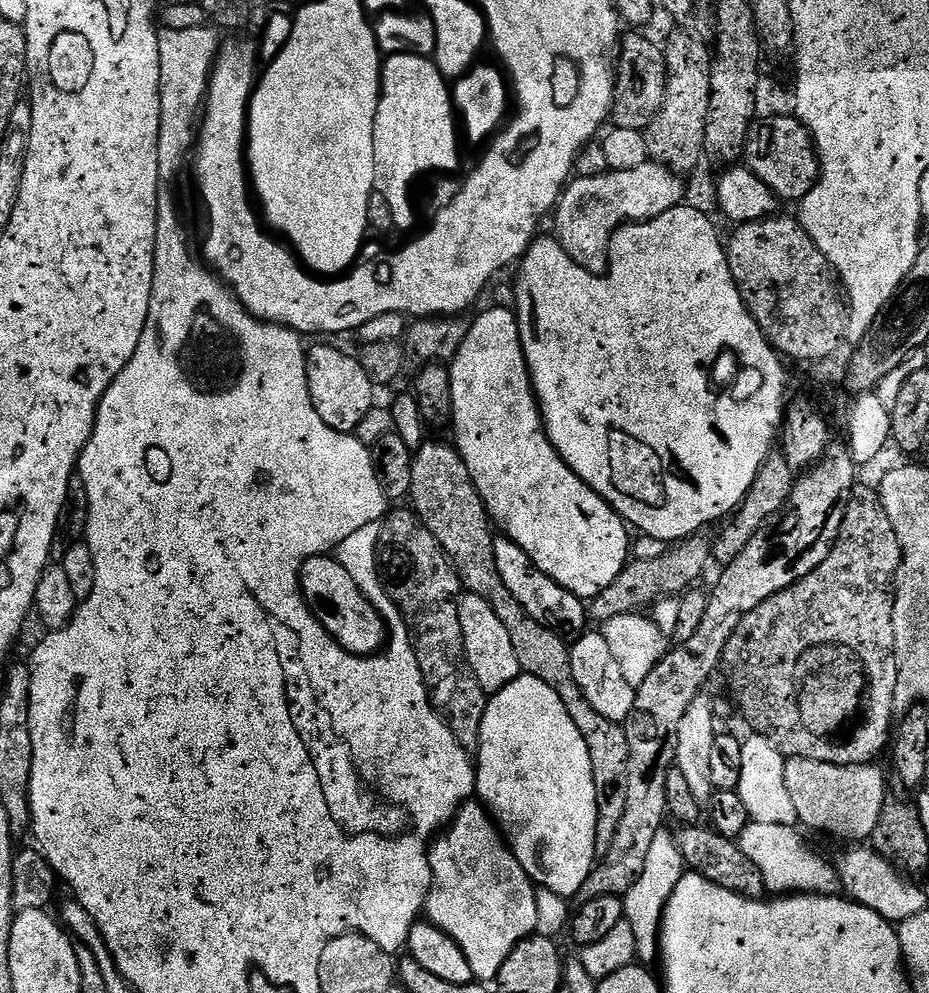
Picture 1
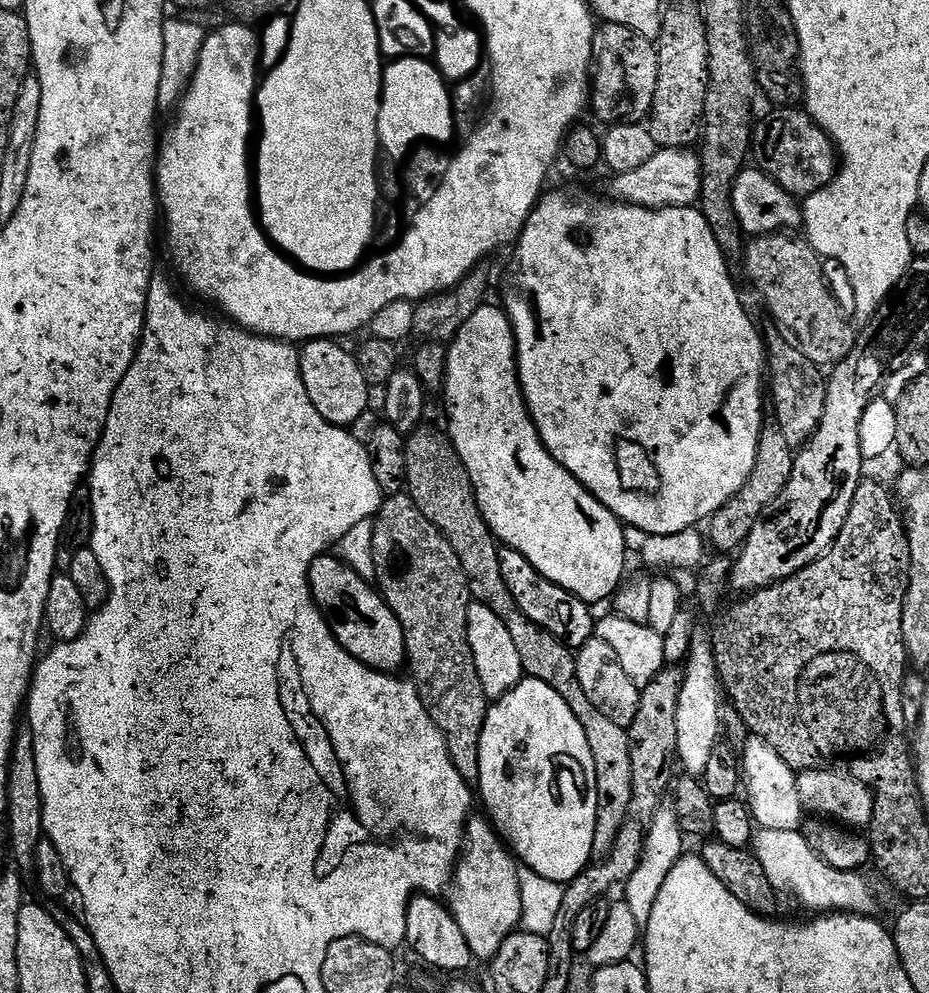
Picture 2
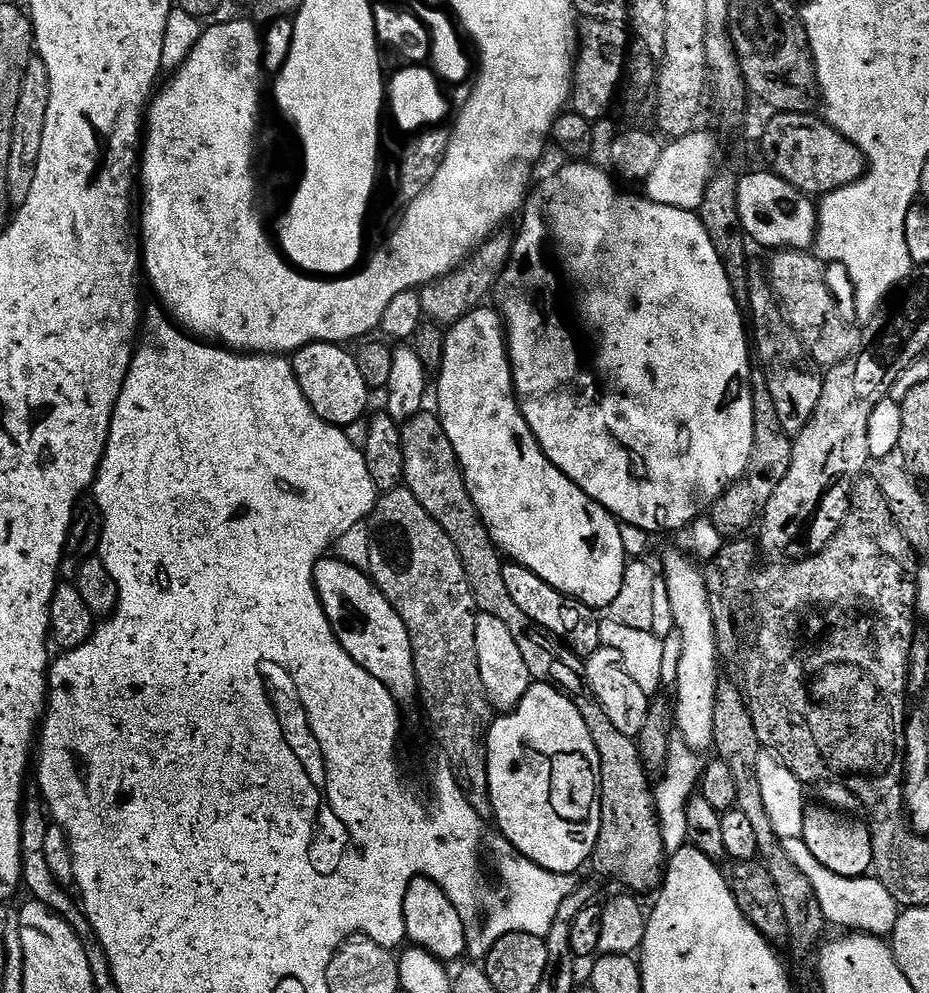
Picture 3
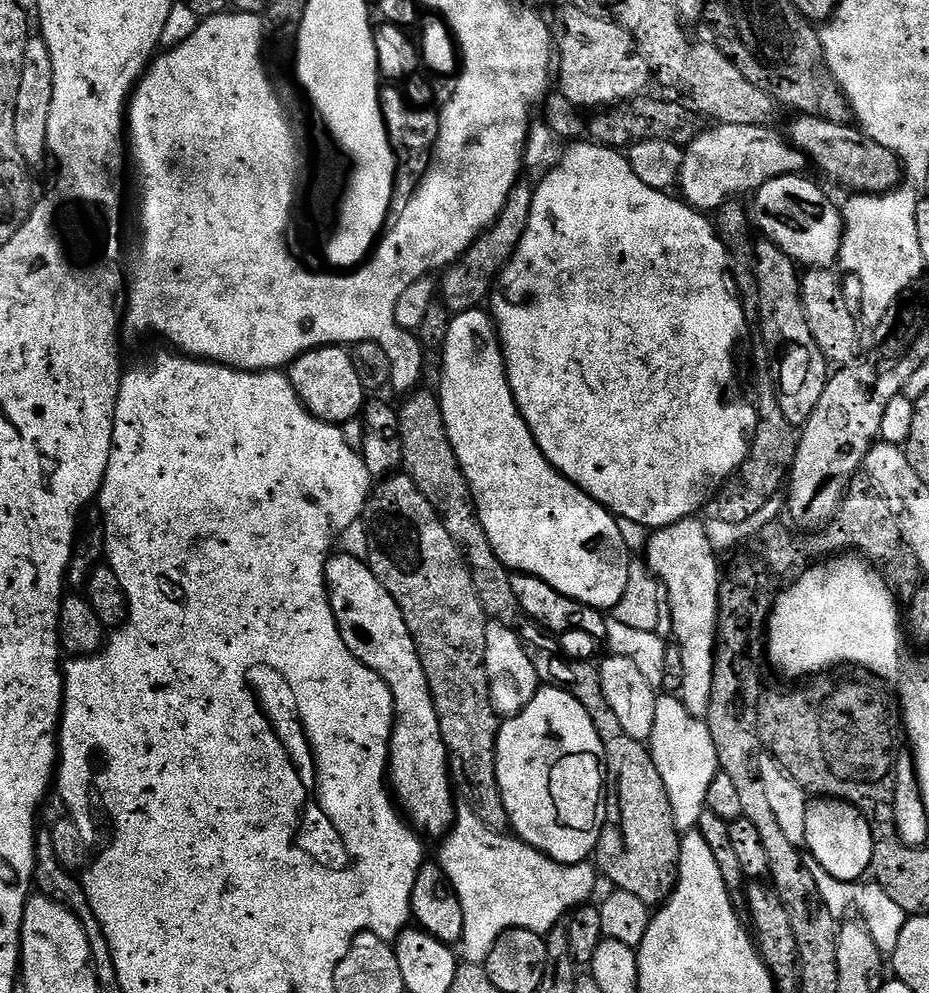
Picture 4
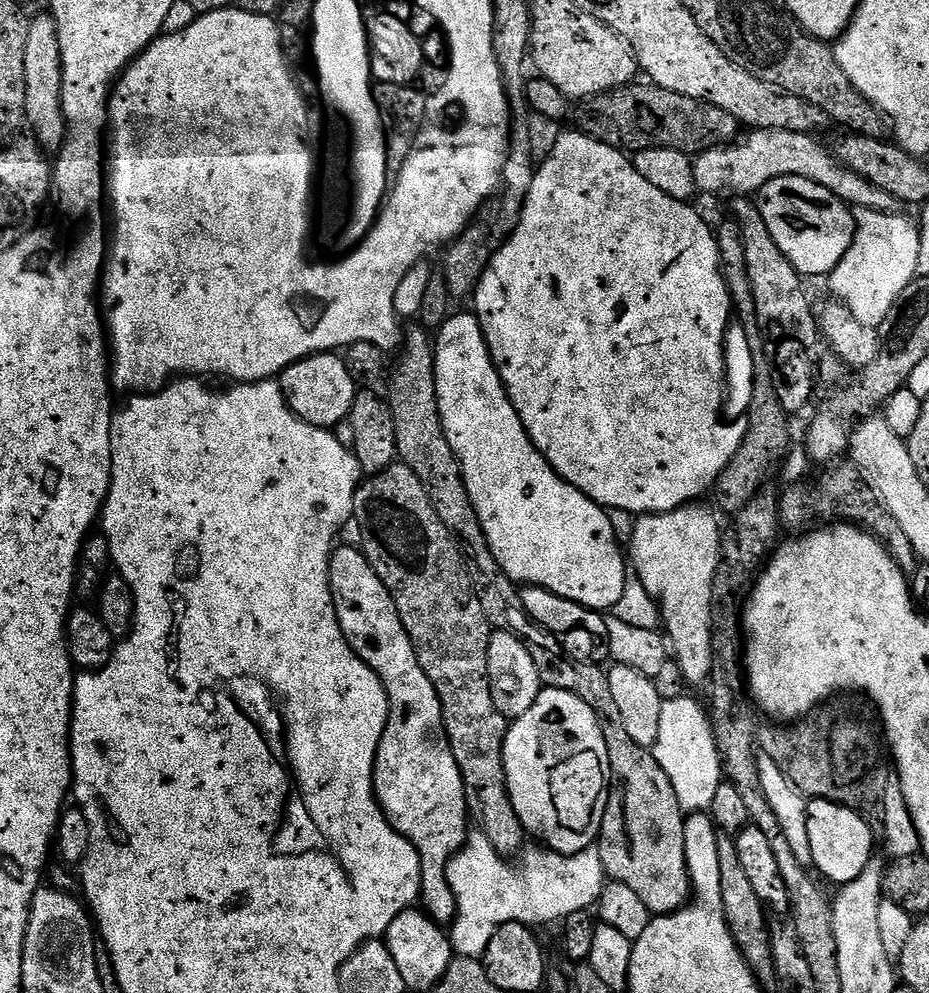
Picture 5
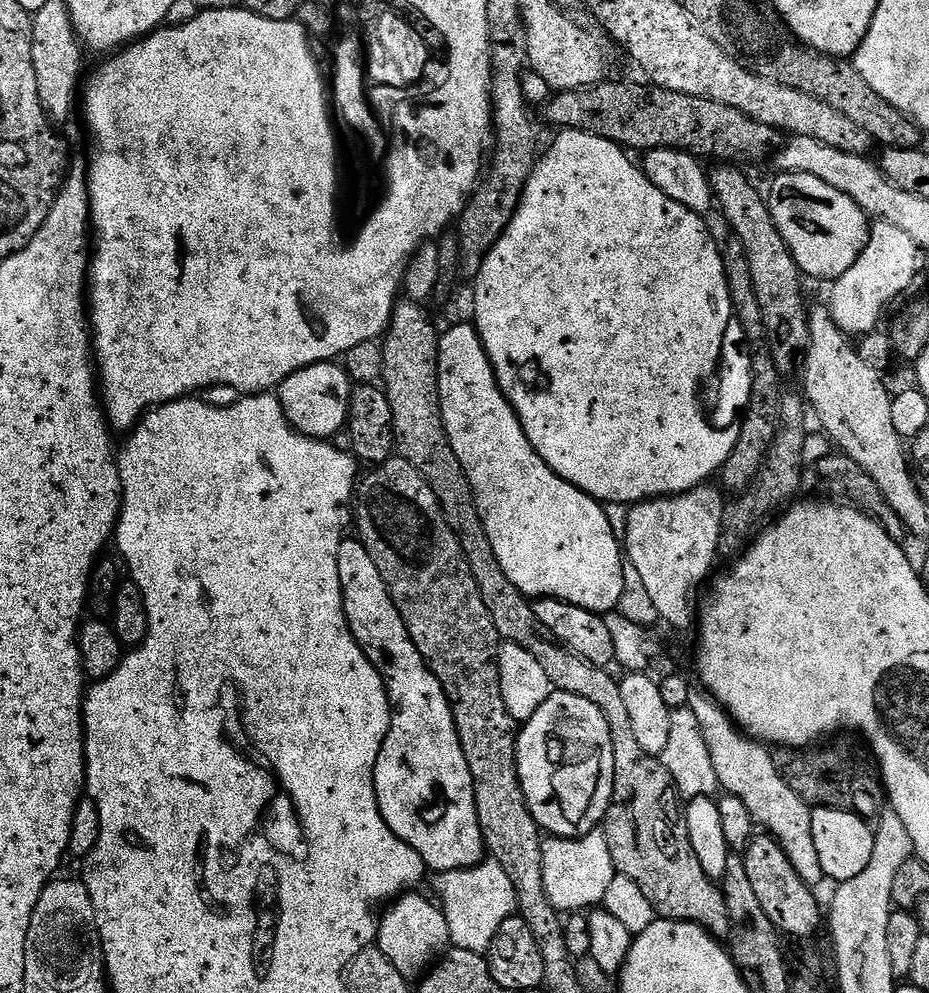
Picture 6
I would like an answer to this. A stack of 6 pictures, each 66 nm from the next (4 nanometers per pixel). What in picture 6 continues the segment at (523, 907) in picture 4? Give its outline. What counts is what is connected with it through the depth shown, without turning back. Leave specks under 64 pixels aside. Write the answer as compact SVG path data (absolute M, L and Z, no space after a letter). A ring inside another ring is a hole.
M597 830L579 836L577 840L556 838L544 844L544 889L550 902L561 913L571 914L599 905L613 875L610 846L606 846L603 831ZM488 858L470 869L451 873L450 880L457 894L464 896L464 925L458 928L459 947L487 953L498 926L502 926L502 922L513 916L518 908L516 892L510 878L506 878L506 870L502 870L496 860Z

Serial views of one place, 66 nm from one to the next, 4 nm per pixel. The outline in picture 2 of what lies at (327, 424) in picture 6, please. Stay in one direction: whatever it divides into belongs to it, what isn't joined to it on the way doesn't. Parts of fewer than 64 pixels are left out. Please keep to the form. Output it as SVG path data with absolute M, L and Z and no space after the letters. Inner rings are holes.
M332 338L307 341L299 349L300 369L306 394L310 394L310 402L314 402L314 410L318 410L318 414L322 414L326 422L352 426L368 408L370 386L366 378L362 378L362 370L355 355L351 351L347 352L340 344L343 343Z

